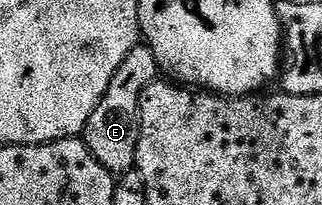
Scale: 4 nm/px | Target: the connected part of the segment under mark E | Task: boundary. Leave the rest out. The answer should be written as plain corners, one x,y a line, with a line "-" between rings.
137,45
127,52
127,60
119,64
119,72
111,80
103,100
99,100
99,108
91,112
91,120
87,120
83,140
87,148
114,176
126,174
137,164
139,148
139,132
141,131
141,93
158,77
159,67
149,47

